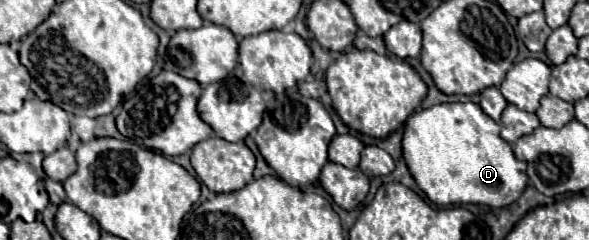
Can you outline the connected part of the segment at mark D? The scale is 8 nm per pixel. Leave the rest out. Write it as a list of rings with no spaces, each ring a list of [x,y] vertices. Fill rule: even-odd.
[[[474,102],[436,104],[414,112],[404,126],[402,154],[420,190],[438,206],[484,204],[490,208],[502,208],[516,202],[528,184],[526,162],[518,160],[512,152],[512,146],[500,138],[500,124],[490,120],[490,116],[486,116]]]

